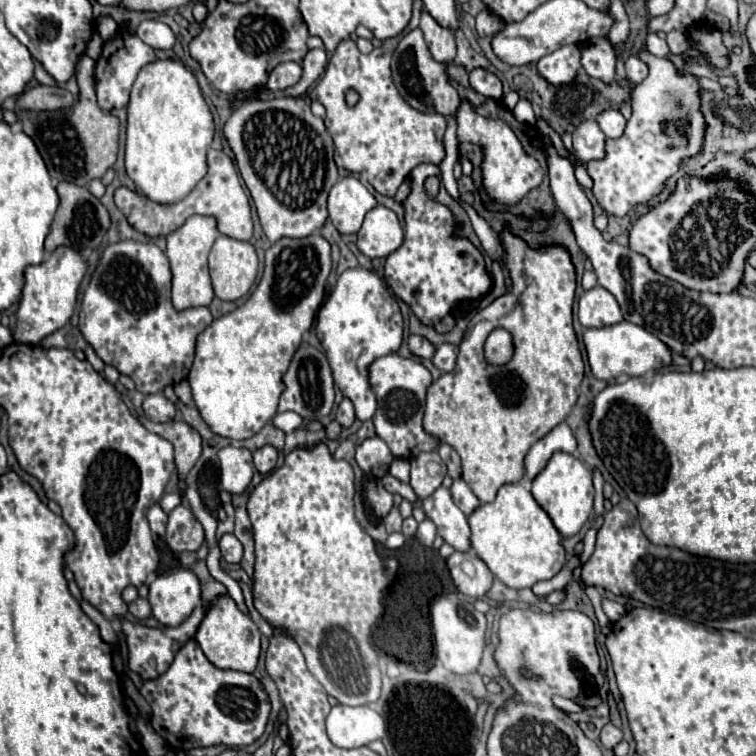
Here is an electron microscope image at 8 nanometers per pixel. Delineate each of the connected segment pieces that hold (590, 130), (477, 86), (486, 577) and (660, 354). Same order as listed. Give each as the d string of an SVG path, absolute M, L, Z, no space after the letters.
M595 119L583 121L573 131L573 149L583 163L605 157L605 133Z
M473 69L469 73L469 83L477 93L481 93L485 97L493 97L493 99L501 99L503 97L501 81L487 69Z
M455 551L447 559L447 567L449 567L449 573L451 573L455 587L461 593L465 593L473 599L485 597L485 593L491 587L493 575L491 575L489 567L479 557L473 557L471 553Z
M621 321L611 327L599 327L599 329L585 329L583 343L587 349L587 359L591 373L597 379L615 379L621 373L627 373L631 377L643 375L651 369L659 369L661 365L671 363L671 351L665 343L661 343L655 335L645 331L639 325L633 325L629 321Z

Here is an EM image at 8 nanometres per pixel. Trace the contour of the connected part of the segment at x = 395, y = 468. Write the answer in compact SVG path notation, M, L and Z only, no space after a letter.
M393 459L389 473L403 483L409 483L409 461L407 459Z

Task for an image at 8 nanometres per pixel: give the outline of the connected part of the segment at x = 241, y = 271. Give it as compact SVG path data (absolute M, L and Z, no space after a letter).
M219 235L209 253L209 273L215 295L225 301L243 297L257 279L259 259L255 247L247 241L237 241Z

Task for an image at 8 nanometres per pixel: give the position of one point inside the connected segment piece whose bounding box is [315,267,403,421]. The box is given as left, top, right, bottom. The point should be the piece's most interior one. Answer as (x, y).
(360, 321)

